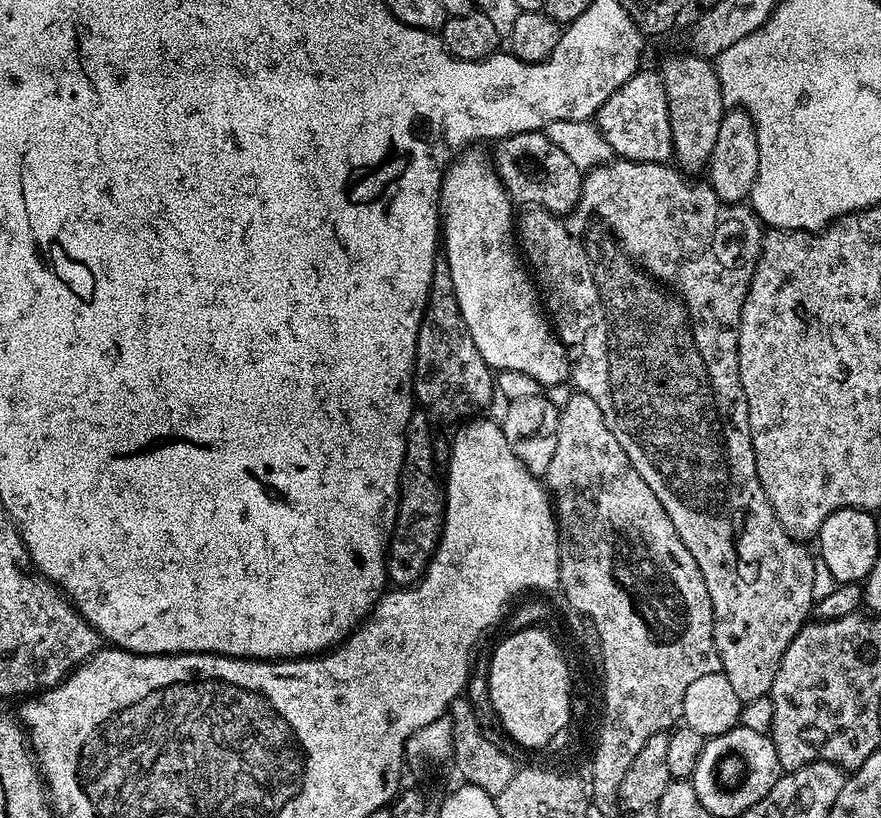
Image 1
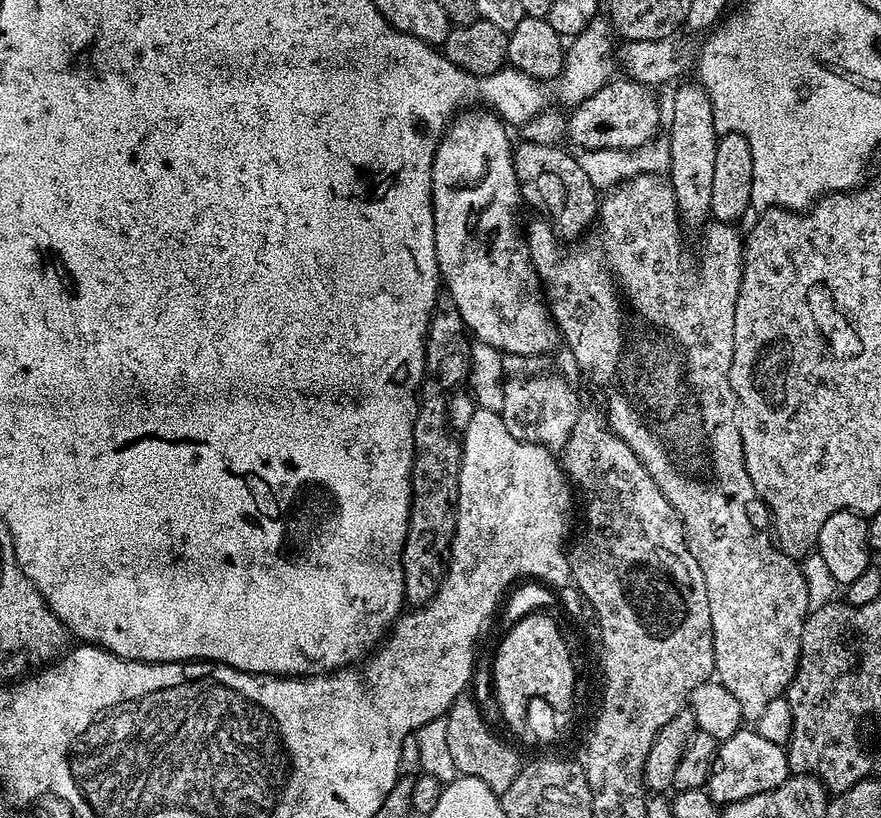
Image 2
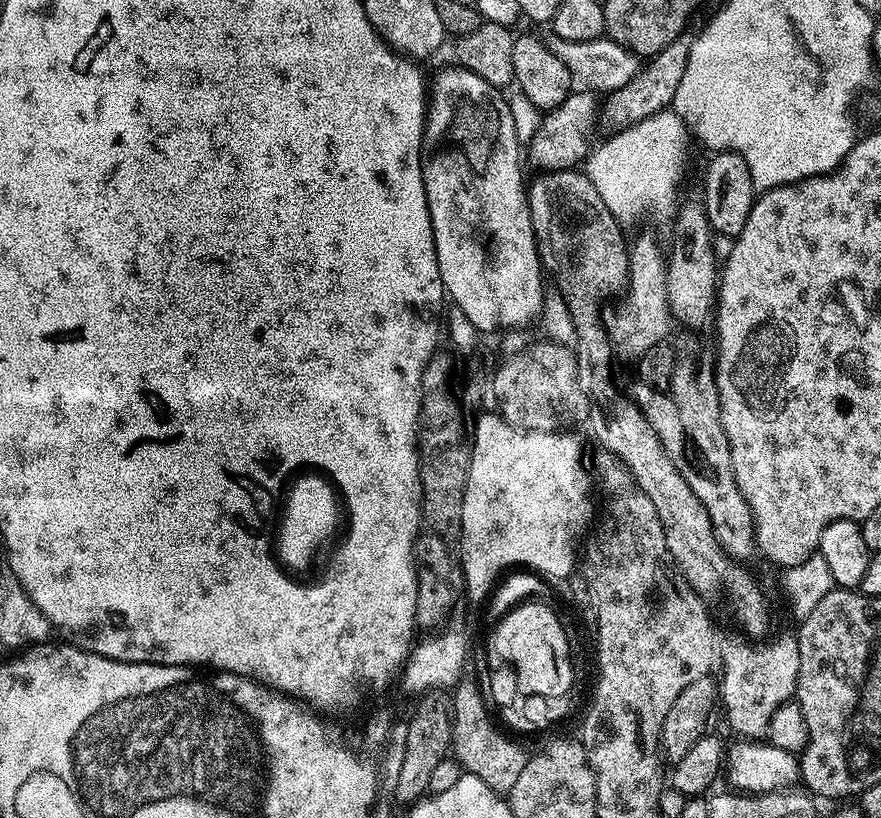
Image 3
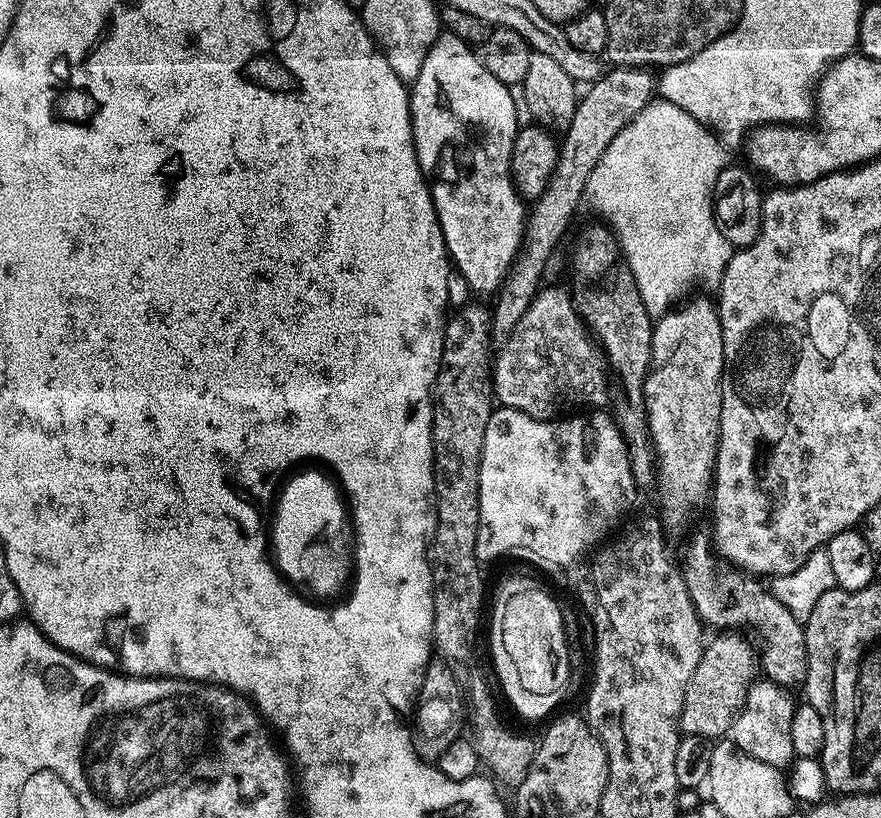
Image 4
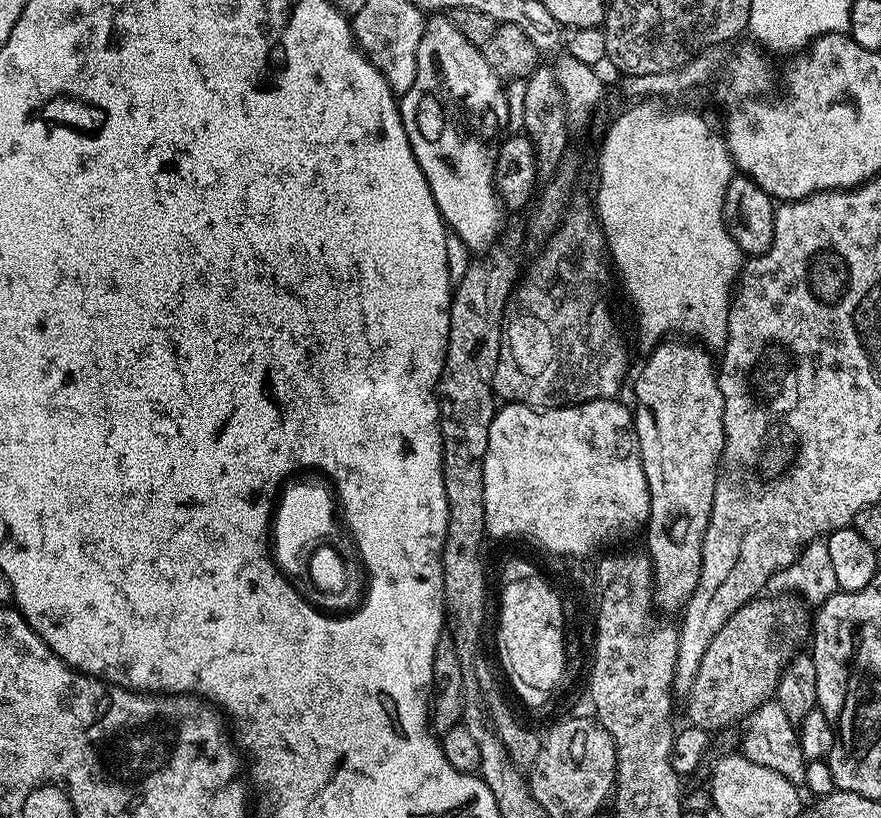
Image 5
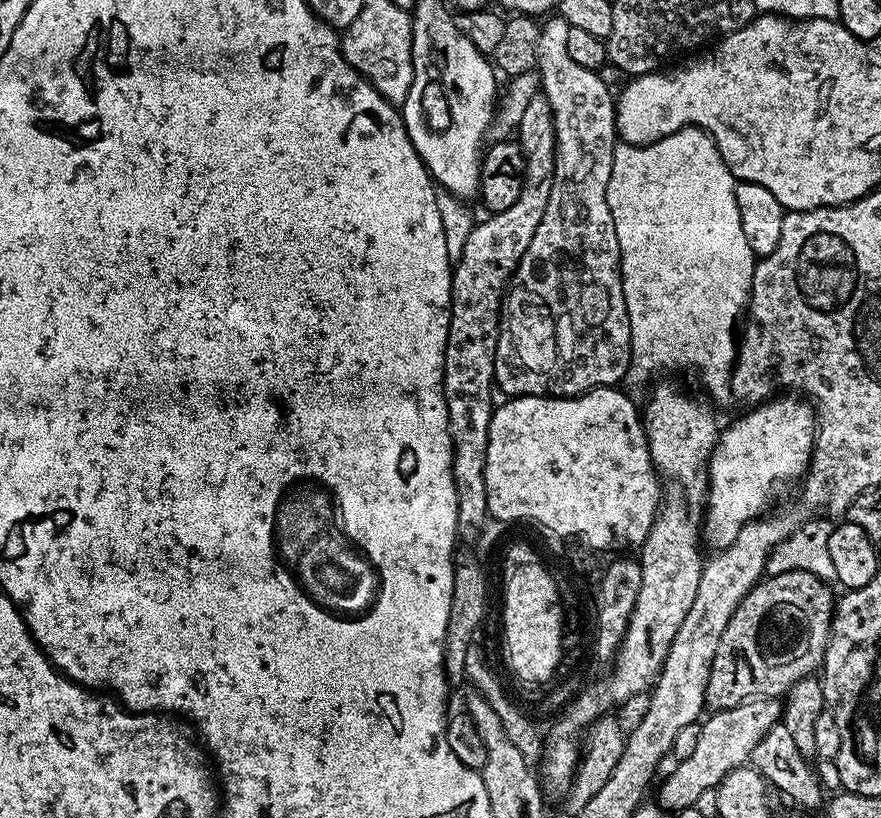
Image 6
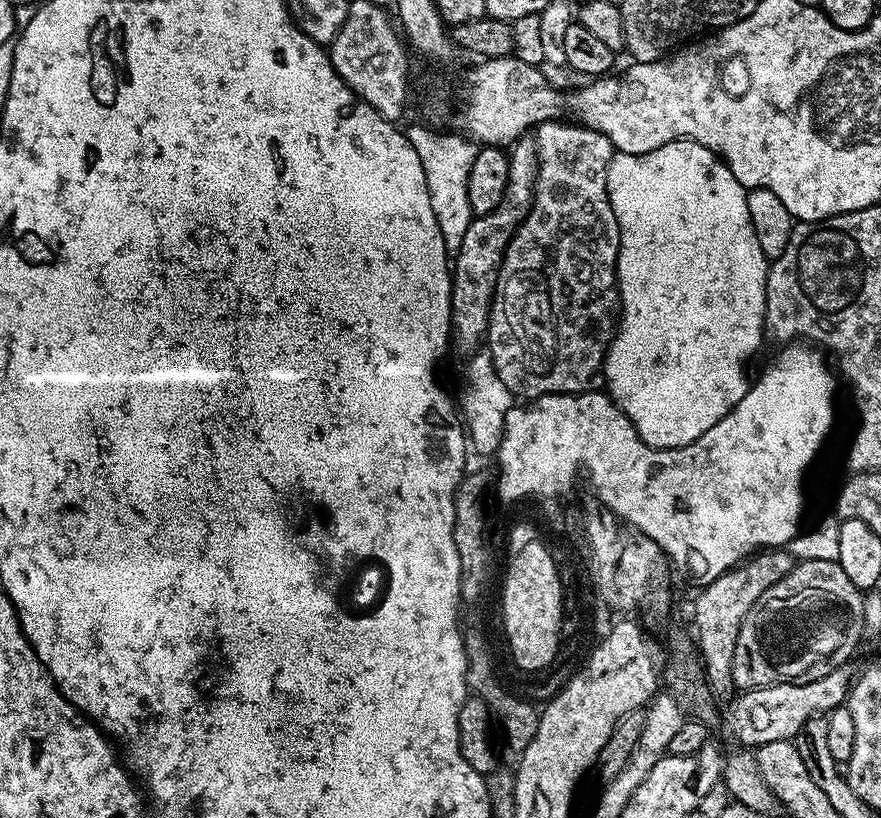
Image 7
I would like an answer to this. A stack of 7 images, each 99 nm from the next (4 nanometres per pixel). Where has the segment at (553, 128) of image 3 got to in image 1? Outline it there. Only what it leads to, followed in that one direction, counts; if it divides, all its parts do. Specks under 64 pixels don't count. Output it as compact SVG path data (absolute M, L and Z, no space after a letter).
M640 70L635 76L628 77L617 92L612 92L610 98L604 100L603 106L594 117L601 136L606 138L609 149L617 157L653 164L662 164L673 159L664 77L659 71L656 72Z

